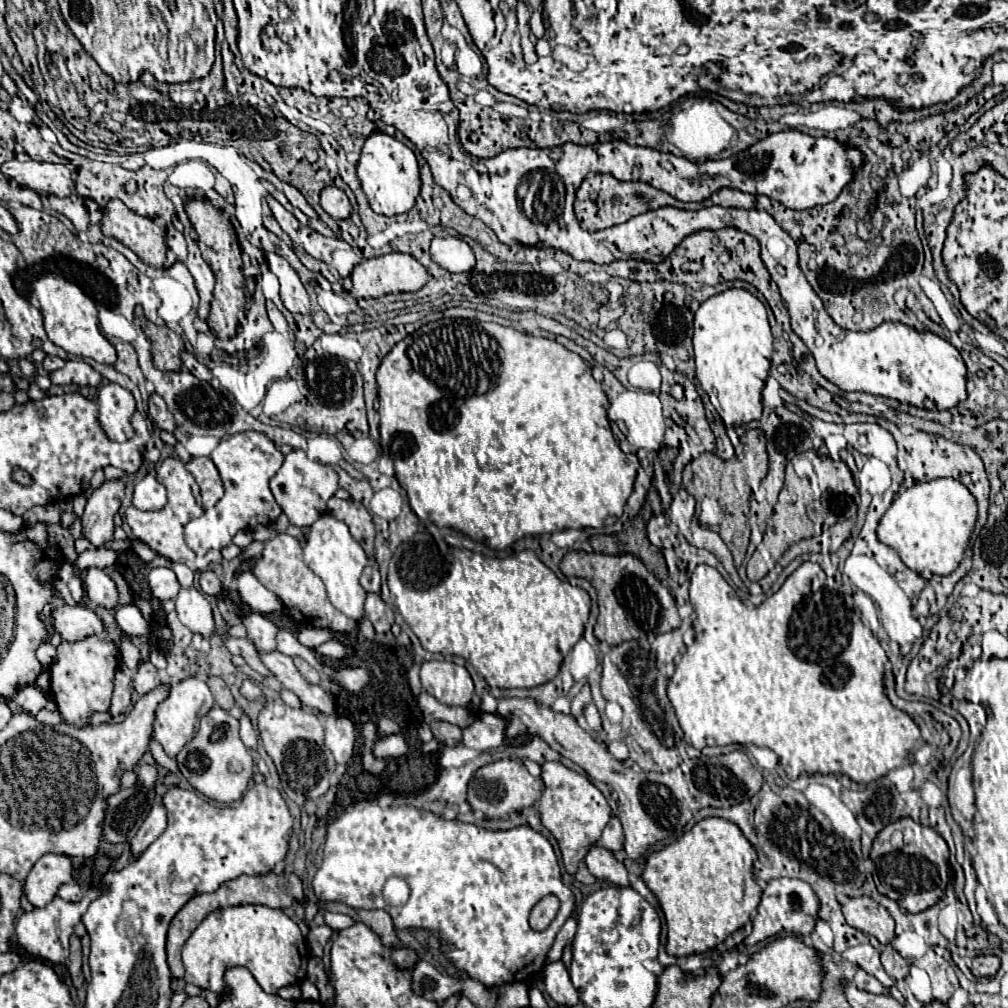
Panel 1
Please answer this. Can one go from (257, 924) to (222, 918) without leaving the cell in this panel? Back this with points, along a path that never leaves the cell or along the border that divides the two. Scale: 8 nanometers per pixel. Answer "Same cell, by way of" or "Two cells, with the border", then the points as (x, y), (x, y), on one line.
Same cell, by way of (239, 920)

